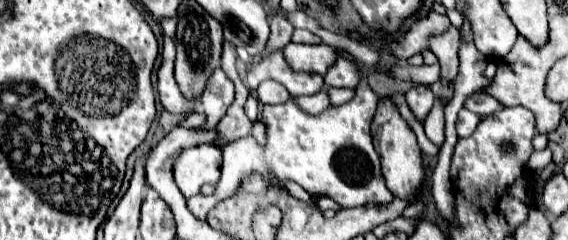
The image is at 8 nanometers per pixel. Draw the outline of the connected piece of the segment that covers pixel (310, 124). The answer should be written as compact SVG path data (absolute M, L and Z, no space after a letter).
M360 79L358 89L356 89L356 97L350 103L344 103L340 107L328 107L326 111L318 113L318 115L310 115L306 111L302 111L290 97L288 103L280 103L280 105L264 105L262 109L262 121L266 123L266 145L260 145L254 137L242 137L236 139L232 143L228 143L224 147L224 163L222 163L222 179L216 185L214 193L208 196L198 194L192 199L188 199L188 209L192 211L192 215L196 219L206 221L206 215L212 207L216 207L222 199L230 199L236 191L240 191L242 183L246 177L250 177L252 173L258 173L262 179L276 179L276 183L286 183L286 181L294 181L298 183L302 189L306 189L312 197L320 199L320 197L330 197L334 199L342 209L350 209L350 207L358 207L358 205L366 205L366 203L390 203L394 199L392 191L386 187L384 175L380 171L380 161L378 161L378 153L374 151L372 145L372 137L370 137L370 123L374 117L378 105L378 95L370 89L366 79Z

